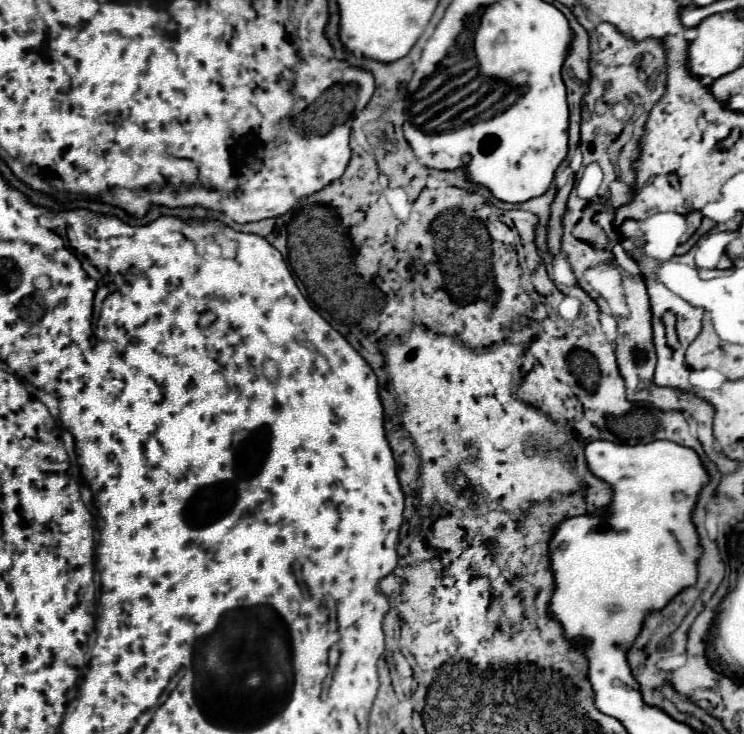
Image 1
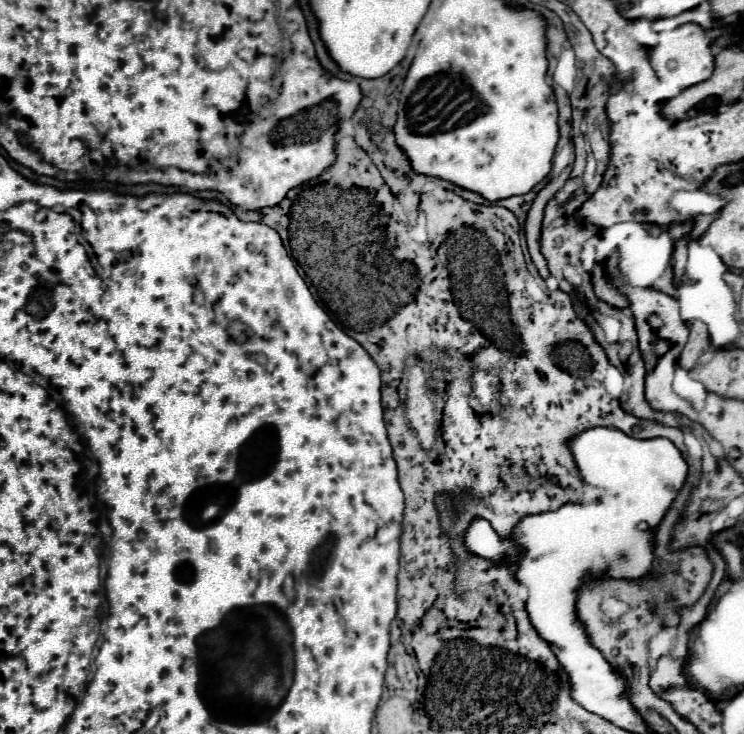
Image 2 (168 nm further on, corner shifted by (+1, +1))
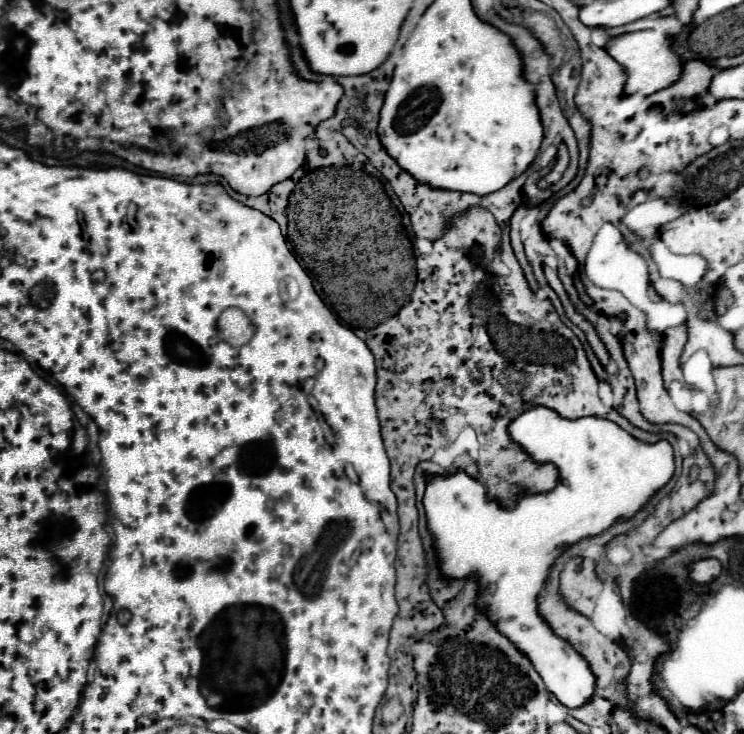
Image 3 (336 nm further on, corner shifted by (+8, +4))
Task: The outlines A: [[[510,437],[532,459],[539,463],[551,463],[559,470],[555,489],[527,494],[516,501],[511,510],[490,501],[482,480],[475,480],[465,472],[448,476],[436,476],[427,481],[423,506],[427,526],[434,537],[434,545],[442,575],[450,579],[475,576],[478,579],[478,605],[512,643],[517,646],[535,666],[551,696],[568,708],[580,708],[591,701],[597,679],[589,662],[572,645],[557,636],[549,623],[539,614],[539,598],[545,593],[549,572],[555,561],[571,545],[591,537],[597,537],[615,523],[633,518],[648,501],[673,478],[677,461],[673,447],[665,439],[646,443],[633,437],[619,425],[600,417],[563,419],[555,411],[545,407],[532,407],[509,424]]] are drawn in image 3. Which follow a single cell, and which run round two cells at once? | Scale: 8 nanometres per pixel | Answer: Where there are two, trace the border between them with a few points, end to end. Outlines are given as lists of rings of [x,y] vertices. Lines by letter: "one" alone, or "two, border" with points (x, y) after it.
A: one

